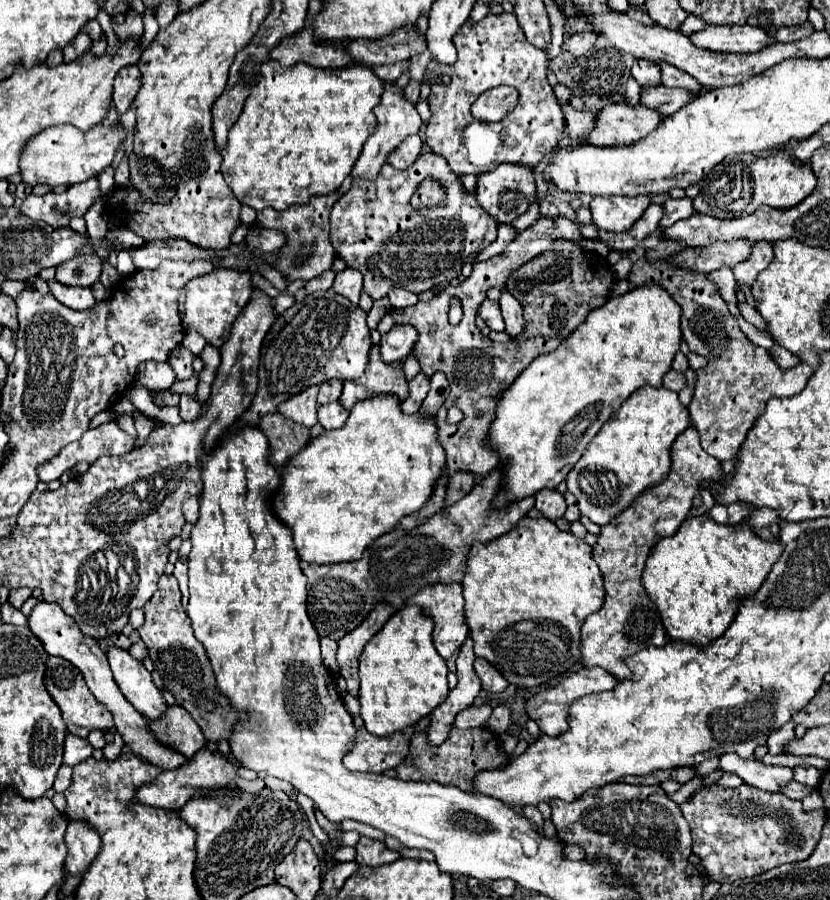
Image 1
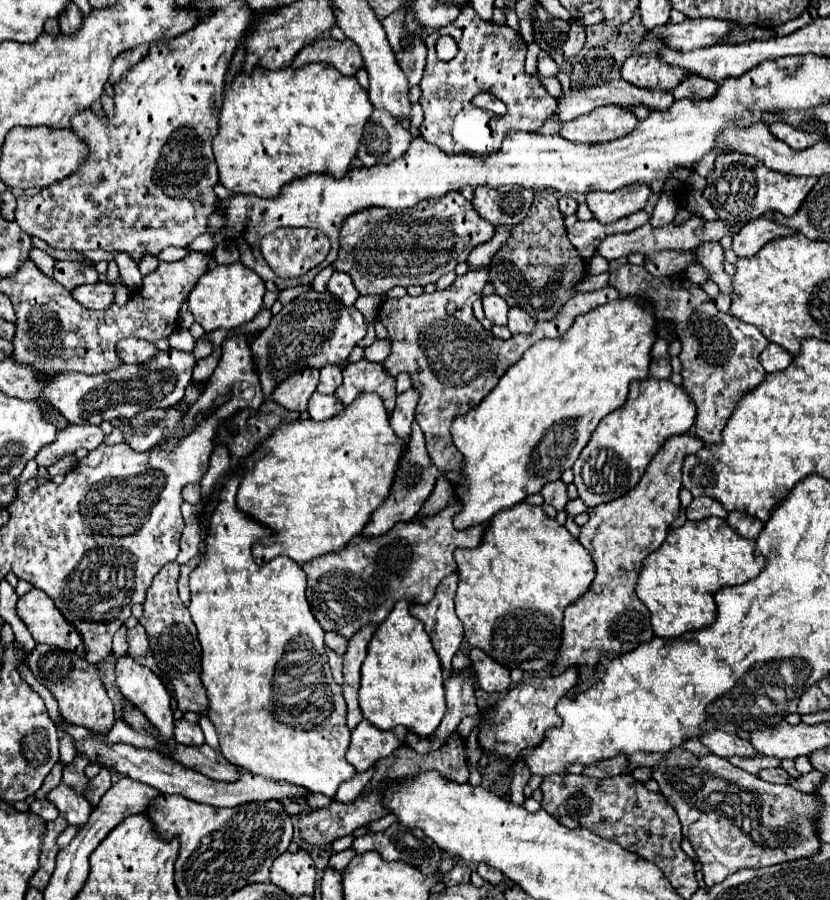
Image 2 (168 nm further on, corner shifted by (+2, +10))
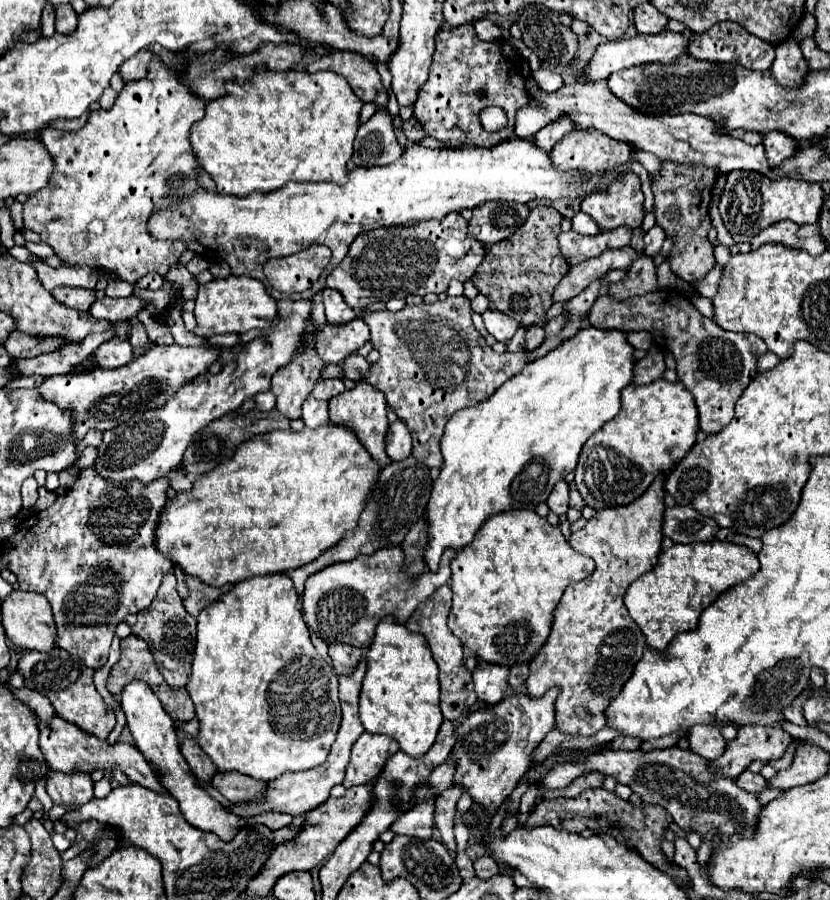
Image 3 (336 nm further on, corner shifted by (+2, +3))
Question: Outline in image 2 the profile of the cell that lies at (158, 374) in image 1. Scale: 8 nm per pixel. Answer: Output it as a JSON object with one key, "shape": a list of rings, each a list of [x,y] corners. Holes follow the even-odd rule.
{"shape":[[[132,337],[122,339],[116,345],[116,351],[118,351],[118,357],[128,365],[142,365],[144,361],[150,361],[158,353],[156,345],[152,345],[148,341],[132,339]]]}

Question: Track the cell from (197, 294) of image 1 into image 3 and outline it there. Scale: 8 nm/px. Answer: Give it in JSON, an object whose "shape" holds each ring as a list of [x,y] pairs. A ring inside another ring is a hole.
{"shape":[[[248,276],[216,278],[198,288],[198,298],[194,308],[194,316],[196,316],[194,334],[212,336],[212,334],[226,334],[226,332],[246,332],[250,328],[264,330],[272,324],[276,312],[278,312],[278,304],[266,292],[262,282],[252,280]]]}

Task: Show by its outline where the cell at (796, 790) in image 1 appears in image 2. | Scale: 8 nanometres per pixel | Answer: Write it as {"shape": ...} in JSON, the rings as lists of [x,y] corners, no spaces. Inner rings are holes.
{"shape":[[[780,767],[778,769],[764,769],[764,771],[758,773],[758,777],[768,781],[768,783],[782,783],[782,785],[788,785],[788,781],[790,781],[788,773],[784,769],[780,769]]]}

